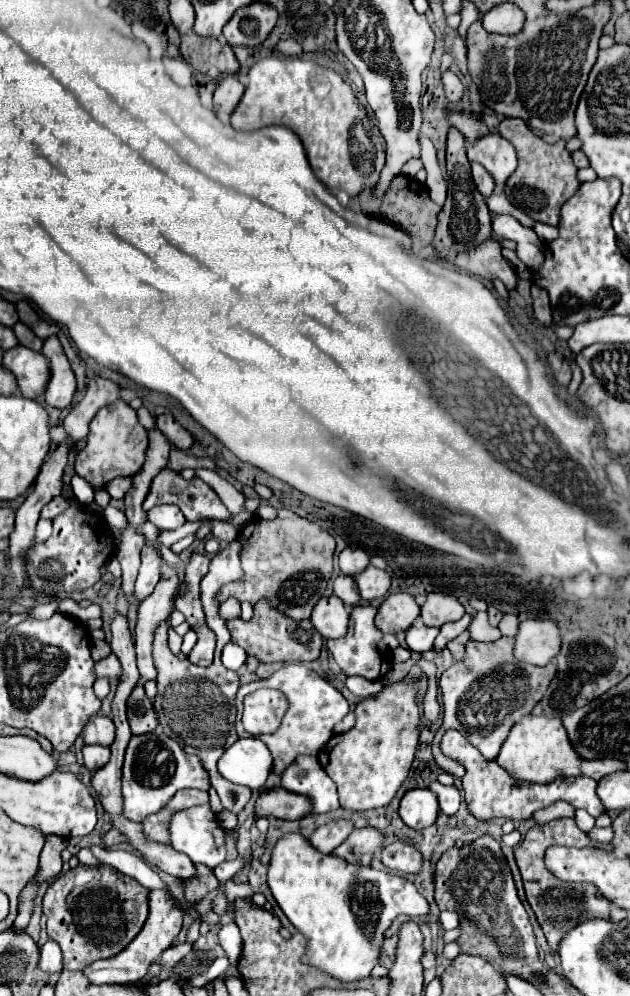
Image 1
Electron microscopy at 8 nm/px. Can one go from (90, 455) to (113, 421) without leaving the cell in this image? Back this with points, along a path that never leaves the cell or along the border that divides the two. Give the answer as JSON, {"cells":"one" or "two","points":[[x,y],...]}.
{"cells":"one","points":[[90,451],[100,448]]}

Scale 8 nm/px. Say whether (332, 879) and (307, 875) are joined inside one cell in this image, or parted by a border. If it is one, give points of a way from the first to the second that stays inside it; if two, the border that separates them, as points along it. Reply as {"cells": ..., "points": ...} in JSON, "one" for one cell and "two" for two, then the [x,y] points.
{"cells":"one","points":[[320,875]]}

